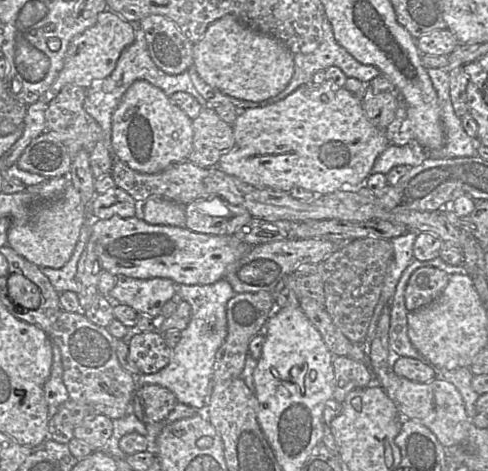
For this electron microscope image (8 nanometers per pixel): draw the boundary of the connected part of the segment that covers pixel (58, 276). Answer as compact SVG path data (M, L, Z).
M90 203L87 208L87 219L81 228L77 244L69 261L59 269L40 267L41 271L48 277L59 294L65 291L79 292L79 285L76 281L78 262L91 236L91 226L94 219L92 203Z

